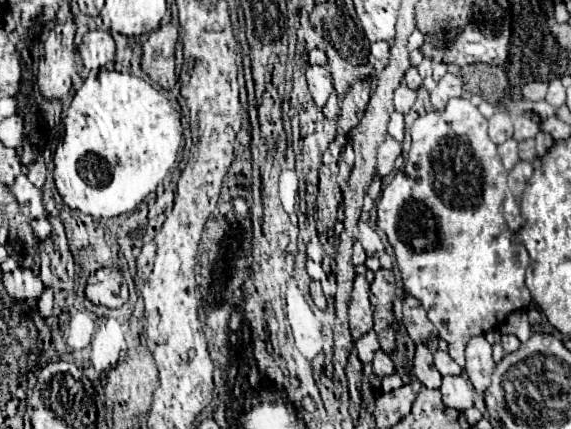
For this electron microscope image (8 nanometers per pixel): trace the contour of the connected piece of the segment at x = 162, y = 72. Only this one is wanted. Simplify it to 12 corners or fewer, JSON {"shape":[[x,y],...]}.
{"shape":[[177,27],[151,31],[141,69],[163,89],[173,89]]}

